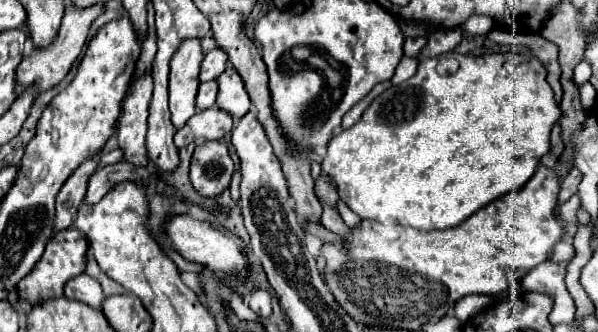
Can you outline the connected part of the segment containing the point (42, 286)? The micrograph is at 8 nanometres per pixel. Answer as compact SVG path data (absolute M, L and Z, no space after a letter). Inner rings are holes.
M68 227L68 229L60 231L60 233L56 233L48 241L48 247L46 247L42 259L38 261L36 269L32 269L32 273L28 277L24 277L24 281L20 281L20 285L18 285L20 297L30 299L32 303L44 301L48 297L62 297L66 281L70 281L70 279L84 273L86 261L88 261L86 253L88 253L88 239L78 229Z

